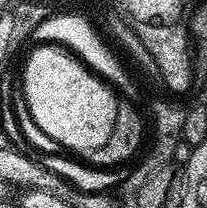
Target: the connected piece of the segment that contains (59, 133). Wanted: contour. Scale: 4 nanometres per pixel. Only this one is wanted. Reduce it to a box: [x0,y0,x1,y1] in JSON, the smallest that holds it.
[20,44,119,152]

